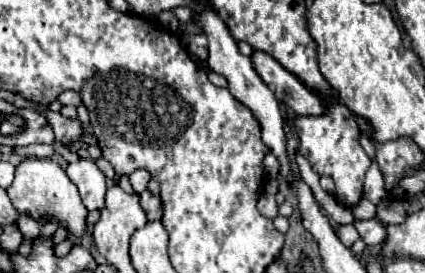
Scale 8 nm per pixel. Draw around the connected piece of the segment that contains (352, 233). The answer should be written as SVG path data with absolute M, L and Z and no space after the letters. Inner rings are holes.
M339 224L339 226L337 226L337 236L339 236L339 240L341 240L347 248L351 248L351 244L359 238L359 232L357 232L357 228L355 228L353 224Z

